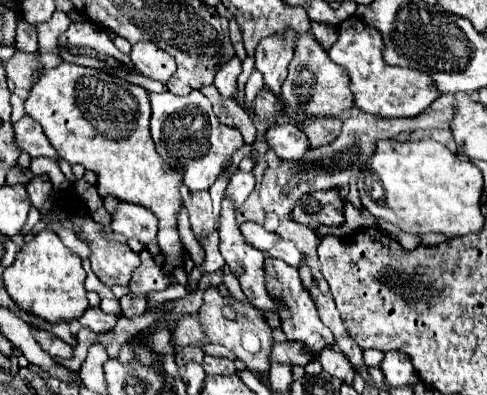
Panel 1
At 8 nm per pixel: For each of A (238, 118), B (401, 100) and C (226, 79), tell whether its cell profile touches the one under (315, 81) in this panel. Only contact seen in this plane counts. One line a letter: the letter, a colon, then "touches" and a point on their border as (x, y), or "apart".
A: apart
B: touches (345, 72)
C: apart

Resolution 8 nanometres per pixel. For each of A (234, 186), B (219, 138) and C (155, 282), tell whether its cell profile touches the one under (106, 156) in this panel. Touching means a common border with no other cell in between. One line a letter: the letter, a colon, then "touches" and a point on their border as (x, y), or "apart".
A: apart
B: touches (155, 145)
C: touches (166, 270)

